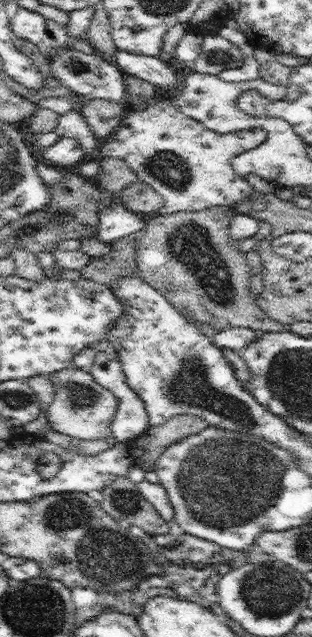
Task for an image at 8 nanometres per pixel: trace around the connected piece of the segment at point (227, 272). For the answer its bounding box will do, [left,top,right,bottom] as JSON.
[135,205,288,332]

